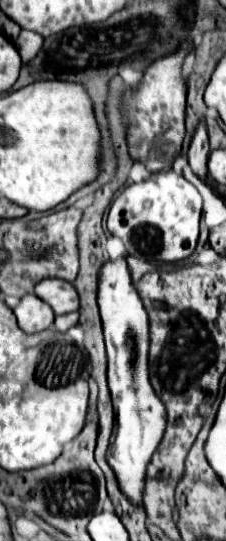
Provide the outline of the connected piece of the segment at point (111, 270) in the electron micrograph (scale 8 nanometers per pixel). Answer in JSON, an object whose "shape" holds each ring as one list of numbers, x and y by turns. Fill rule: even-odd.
{"shape":[[123,258,107,262,99,276,99,310,103,320,103,334,109,358,107,382,115,408,115,428,107,450,107,462,117,472,117,480,135,504,141,504,141,490,147,462,155,452,165,432,165,406,157,398,149,382,147,354,149,354,149,322,143,302,131,282]]}

